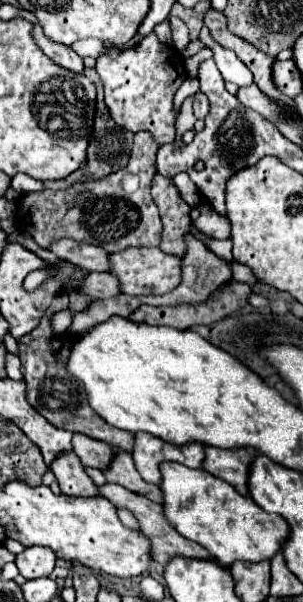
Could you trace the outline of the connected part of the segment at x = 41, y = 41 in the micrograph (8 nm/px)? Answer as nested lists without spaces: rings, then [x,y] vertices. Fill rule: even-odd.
[[[34,27],[34,39],[36,39],[38,47],[40,47],[56,65],[60,65],[60,67],[64,67],[64,69],[70,69],[70,71],[74,71],[74,73],[82,73],[82,71],[84,71],[82,57],[78,57],[70,47],[66,47],[66,45],[62,45],[62,43],[50,41],[50,39],[44,35],[42,27]]]

